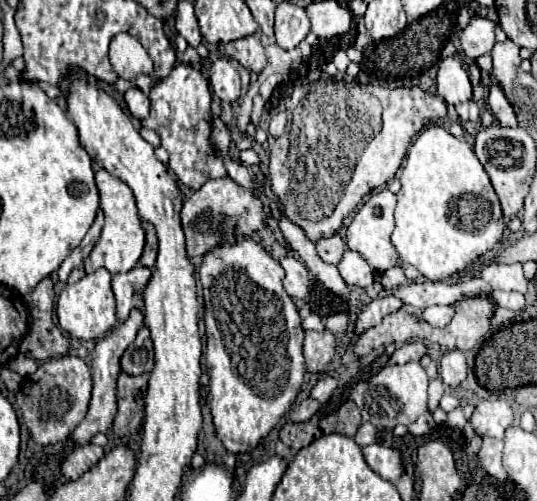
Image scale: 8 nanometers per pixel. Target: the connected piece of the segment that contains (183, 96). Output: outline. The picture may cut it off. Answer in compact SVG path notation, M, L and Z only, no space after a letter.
M177 65L167 79L163 79L161 85L151 89L151 113L147 119L143 119L143 125L147 129L153 129L161 137L161 147L169 151L169 167L177 175L177 179L189 187L189 189L199 189L205 185L209 179L221 179L227 177L225 169L225 159L219 149L215 149L211 141L211 89L209 89L209 79L199 71L193 69L191 65Z

